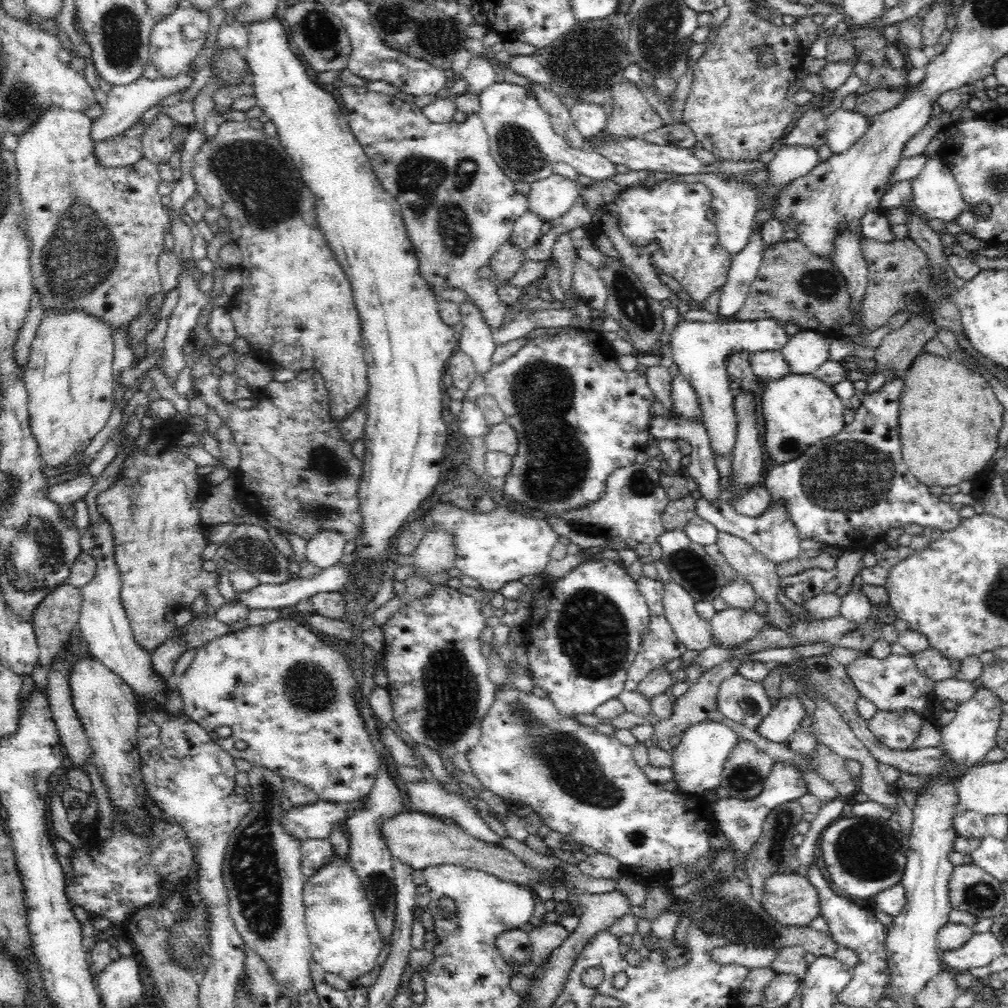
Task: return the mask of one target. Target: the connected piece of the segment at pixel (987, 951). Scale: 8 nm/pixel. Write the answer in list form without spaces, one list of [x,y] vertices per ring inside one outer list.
[[[989,930],[985,933],[973,933],[970,940],[952,951],[943,951],[941,962],[950,971],[966,972],[969,968],[987,966],[999,956],[1004,955],[1001,940]]]

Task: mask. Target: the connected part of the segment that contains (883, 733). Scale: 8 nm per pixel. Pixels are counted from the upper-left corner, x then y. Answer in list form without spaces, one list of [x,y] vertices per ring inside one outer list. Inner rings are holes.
[[[911,709],[894,712],[877,711],[867,720],[871,733],[884,746],[893,750],[906,750],[916,740],[925,719]]]

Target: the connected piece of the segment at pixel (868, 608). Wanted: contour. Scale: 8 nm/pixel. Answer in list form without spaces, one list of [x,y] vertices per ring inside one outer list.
[[[858,573],[852,578],[850,590],[840,598],[841,616],[856,625],[865,624],[872,617],[872,604],[870,599],[861,591],[863,580]]]

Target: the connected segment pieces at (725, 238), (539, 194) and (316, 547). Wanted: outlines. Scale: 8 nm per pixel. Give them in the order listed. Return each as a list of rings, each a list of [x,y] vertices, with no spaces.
[[[695,174],[695,175],[676,175],[670,178],[677,182],[686,184],[694,184],[694,182],[702,183],[708,187],[713,195],[712,208],[716,209],[714,224],[717,228],[717,239],[720,246],[728,252],[735,255],[742,252],[742,248],[748,244],[750,236],[752,236],[752,228],[754,228],[755,217],[759,212],[758,207],[758,191],[754,185],[750,183],[742,183],[742,181],[728,181],[726,177],[713,174]]]
[[[560,174],[531,184],[528,196],[530,213],[538,215],[544,223],[560,219],[574,205],[579,197],[578,185]]]
[[[320,529],[310,540],[307,540],[305,556],[308,561],[321,569],[338,564],[344,554],[344,547],[352,535],[342,535],[336,531]]]

